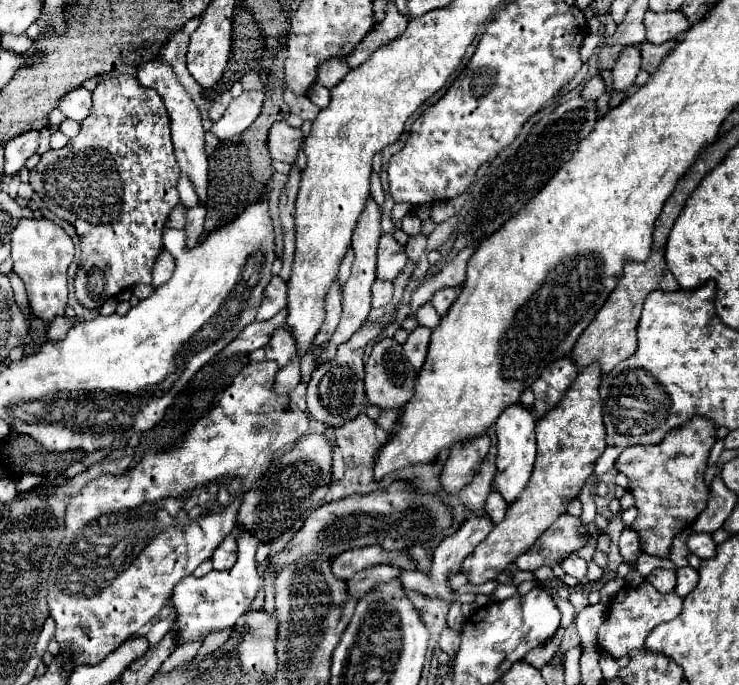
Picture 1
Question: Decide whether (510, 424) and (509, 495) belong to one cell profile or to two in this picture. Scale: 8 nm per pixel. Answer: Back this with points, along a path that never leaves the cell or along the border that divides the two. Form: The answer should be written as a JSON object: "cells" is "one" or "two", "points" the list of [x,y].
{"cells":"one","points":[[517,467]]}

